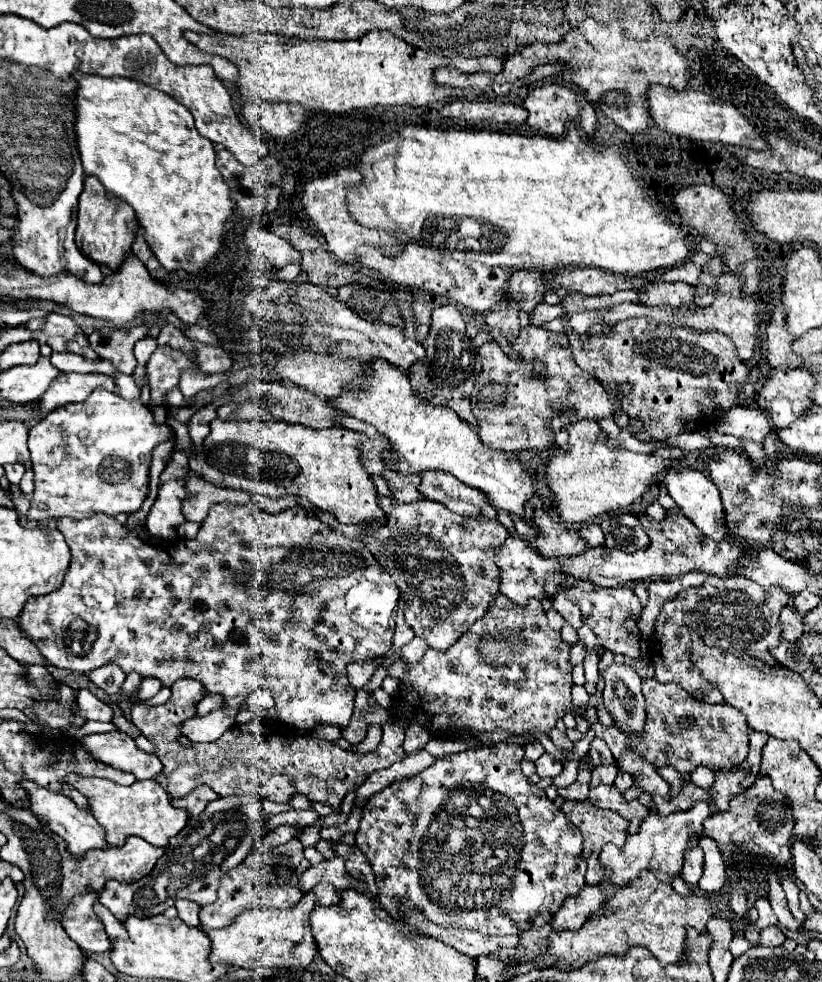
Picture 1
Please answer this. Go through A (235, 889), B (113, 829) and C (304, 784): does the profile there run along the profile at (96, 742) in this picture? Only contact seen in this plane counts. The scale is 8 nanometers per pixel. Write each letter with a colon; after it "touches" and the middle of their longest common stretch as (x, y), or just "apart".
A: apart
B: touches (145, 779)
C: touches (160, 761)

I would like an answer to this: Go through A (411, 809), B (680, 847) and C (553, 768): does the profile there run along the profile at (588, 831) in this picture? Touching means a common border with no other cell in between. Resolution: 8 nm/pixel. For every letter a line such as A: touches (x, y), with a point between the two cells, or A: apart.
A: touches (581, 841)
B: touches (600, 854)
C: apart

